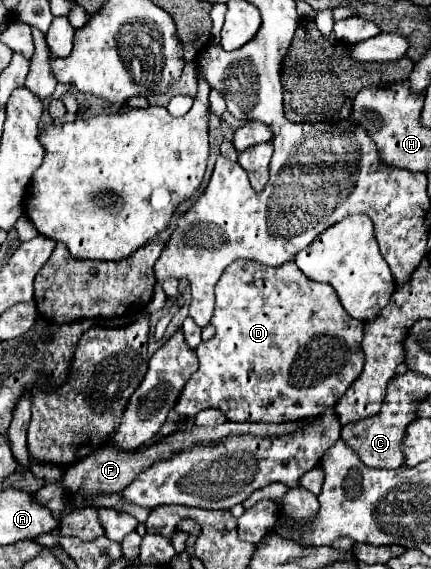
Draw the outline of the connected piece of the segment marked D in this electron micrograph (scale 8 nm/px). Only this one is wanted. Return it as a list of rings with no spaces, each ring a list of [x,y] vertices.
[[[235,260],[231,266],[225,268],[223,276],[219,278],[219,282],[215,286],[215,314],[213,314],[211,324],[215,326],[217,332],[209,342],[199,344],[197,350],[195,350],[195,354],[199,358],[199,370],[185,384],[185,388],[183,388],[181,396],[179,396],[179,402],[175,404],[177,414],[193,416],[193,414],[197,414],[197,412],[201,412],[205,408],[215,408],[215,410],[221,410],[227,416],[229,422],[263,422],[263,424],[273,422],[273,424],[281,424],[281,422],[307,420],[307,418],[319,416],[325,408],[335,408],[339,398],[347,392],[347,388],[363,372],[363,364],[365,364],[365,356],[363,356],[363,348],[361,348],[363,322],[351,318],[345,312],[345,308],[337,300],[335,290],[329,284],[309,280],[303,272],[299,272],[295,262],[287,262],[287,264],[281,264],[281,266],[263,266],[263,264],[253,262],[253,260]]]

